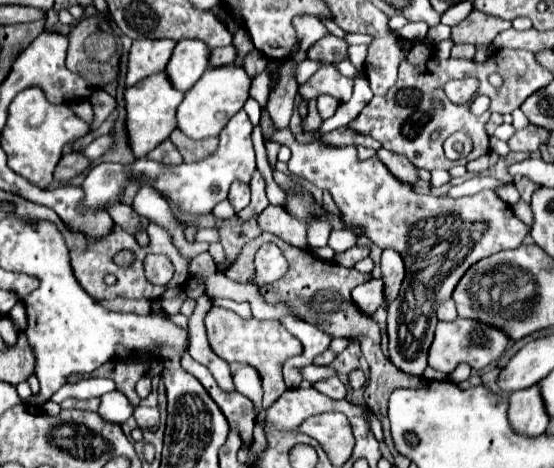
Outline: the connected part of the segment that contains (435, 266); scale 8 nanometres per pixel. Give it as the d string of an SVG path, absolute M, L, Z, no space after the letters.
M263 112L263 134L269 136L275 142L281 142L291 148L291 160L289 160L289 172L293 176L301 176L315 184L321 190L329 190L333 196L339 216L343 218L343 224L347 228L359 228L373 244L379 248L393 248L403 256L407 276L403 280L403 286L399 290L399 296L387 306L389 318L387 318L387 332L389 332L389 360L403 372L413 374L413 376L423 376L423 370L427 368L427 352L433 342L433 332L437 326L437 316L435 308L439 302L451 298L457 282L463 278L465 270L469 270L475 262L501 252L509 248L519 248L523 238L529 234L529 226L523 224L519 218L515 218L513 210L509 204L499 200L499 196L493 190L483 190L475 196L465 196L465 198L435 198L435 196L423 196L415 194L413 188L407 182L397 180L387 166L379 158L371 158L361 162L357 158L357 148L355 146L329 146L321 140L301 144L295 140L295 136L289 132L289 128L275 130L273 122L267 114Z

